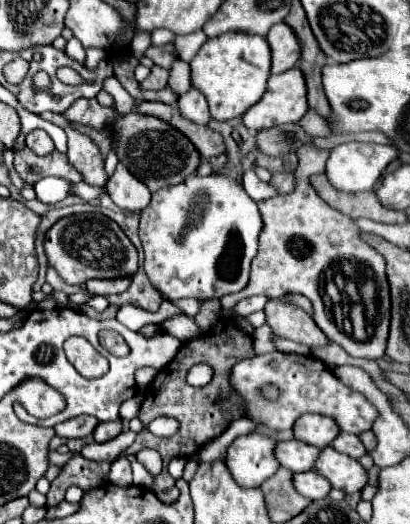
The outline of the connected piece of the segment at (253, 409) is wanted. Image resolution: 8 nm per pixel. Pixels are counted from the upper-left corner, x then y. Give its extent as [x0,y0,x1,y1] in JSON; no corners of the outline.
[229,351,377,435]

